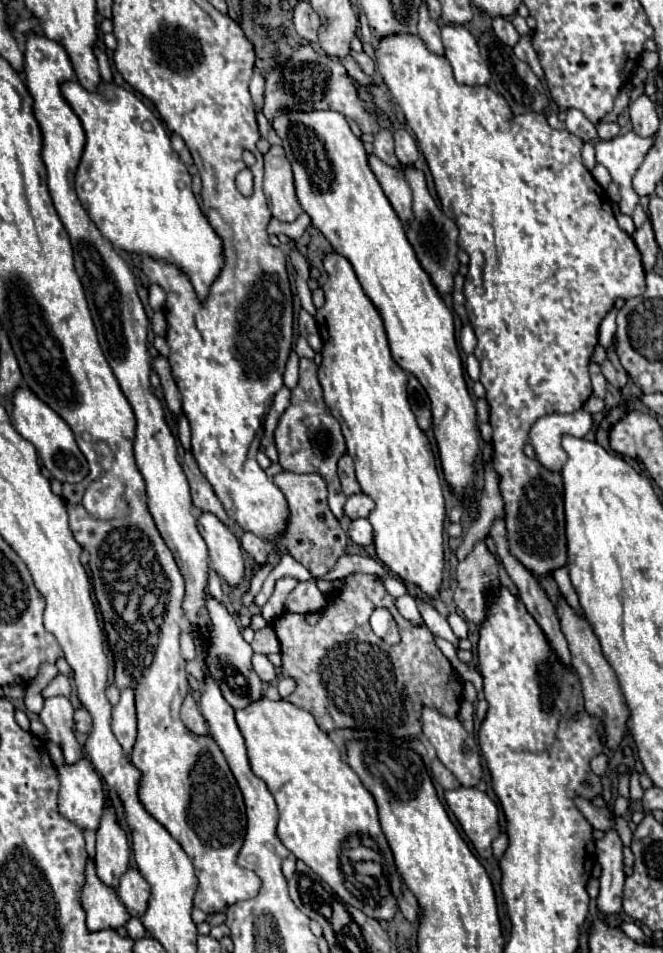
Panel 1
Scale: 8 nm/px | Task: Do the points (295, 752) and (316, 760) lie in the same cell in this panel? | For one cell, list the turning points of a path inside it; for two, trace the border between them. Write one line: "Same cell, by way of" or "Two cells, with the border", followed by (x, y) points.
Same cell, by way of (306, 760)

